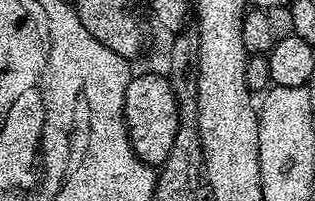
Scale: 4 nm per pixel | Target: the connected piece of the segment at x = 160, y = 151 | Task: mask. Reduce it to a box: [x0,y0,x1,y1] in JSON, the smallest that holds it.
[125,73,179,167]

